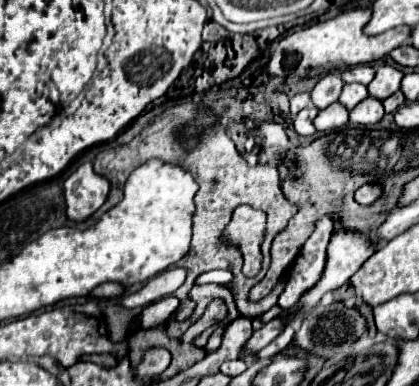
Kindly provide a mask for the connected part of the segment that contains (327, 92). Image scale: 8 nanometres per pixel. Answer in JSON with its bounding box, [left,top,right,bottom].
[311,74,343,110]

